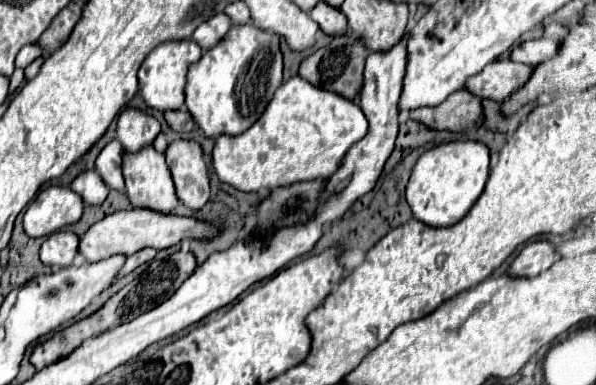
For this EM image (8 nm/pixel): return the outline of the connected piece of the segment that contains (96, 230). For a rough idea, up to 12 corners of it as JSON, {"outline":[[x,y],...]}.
{"outline":[[127,209],[81,239],[87,261],[157,251],[183,239],[213,239],[219,225],[197,217]]}

